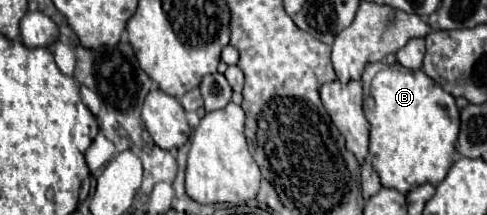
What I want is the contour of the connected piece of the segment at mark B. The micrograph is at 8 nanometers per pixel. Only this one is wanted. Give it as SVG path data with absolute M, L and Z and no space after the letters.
M384 61L368 63L362 73L362 83L364 83L364 113L370 123L368 151L370 151L372 167L376 169L382 185L396 189L400 193L408 193L424 183L438 185L446 177L448 169L456 159L454 147L456 147L458 129L460 129L460 113L456 109L454 97L446 93L422 69L412 71L402 67L400 63L394 63L394 65L388 65Z

